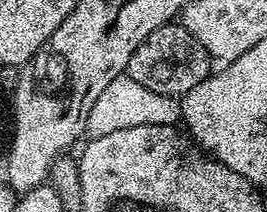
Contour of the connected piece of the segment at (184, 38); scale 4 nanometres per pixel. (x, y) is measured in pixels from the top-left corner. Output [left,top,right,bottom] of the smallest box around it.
[127,21,211,97]

